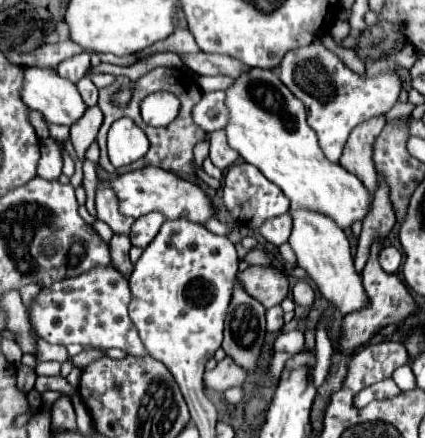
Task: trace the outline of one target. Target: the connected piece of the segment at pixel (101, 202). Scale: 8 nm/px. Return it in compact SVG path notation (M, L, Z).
M97 172L97 194L95 194L95 208L97 208L97 216L107 222L111 226L113 232L117 234L127 234L131 230L131 224L135 222L133 218L123 218L119 214L119 202L115 202L115 192L113 190L99 190L99 186L103 186L107 180L99 178Z

